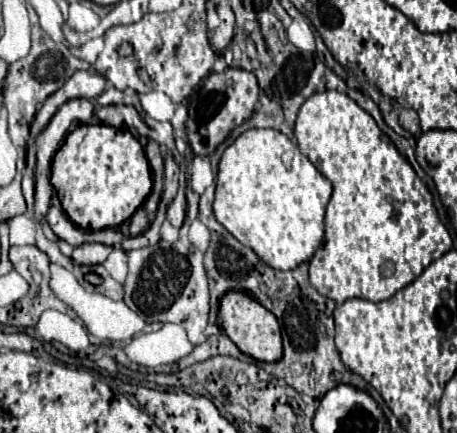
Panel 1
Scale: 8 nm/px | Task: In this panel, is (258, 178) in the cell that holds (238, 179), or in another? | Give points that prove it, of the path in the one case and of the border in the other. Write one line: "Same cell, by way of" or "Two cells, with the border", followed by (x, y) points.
Same cell, by way of (248, 182)

